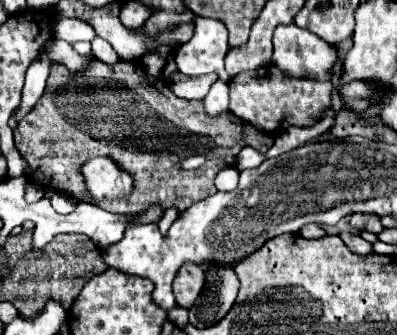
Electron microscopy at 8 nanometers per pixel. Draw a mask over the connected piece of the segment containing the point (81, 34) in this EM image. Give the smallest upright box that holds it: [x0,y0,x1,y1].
[54,18,96,42]

